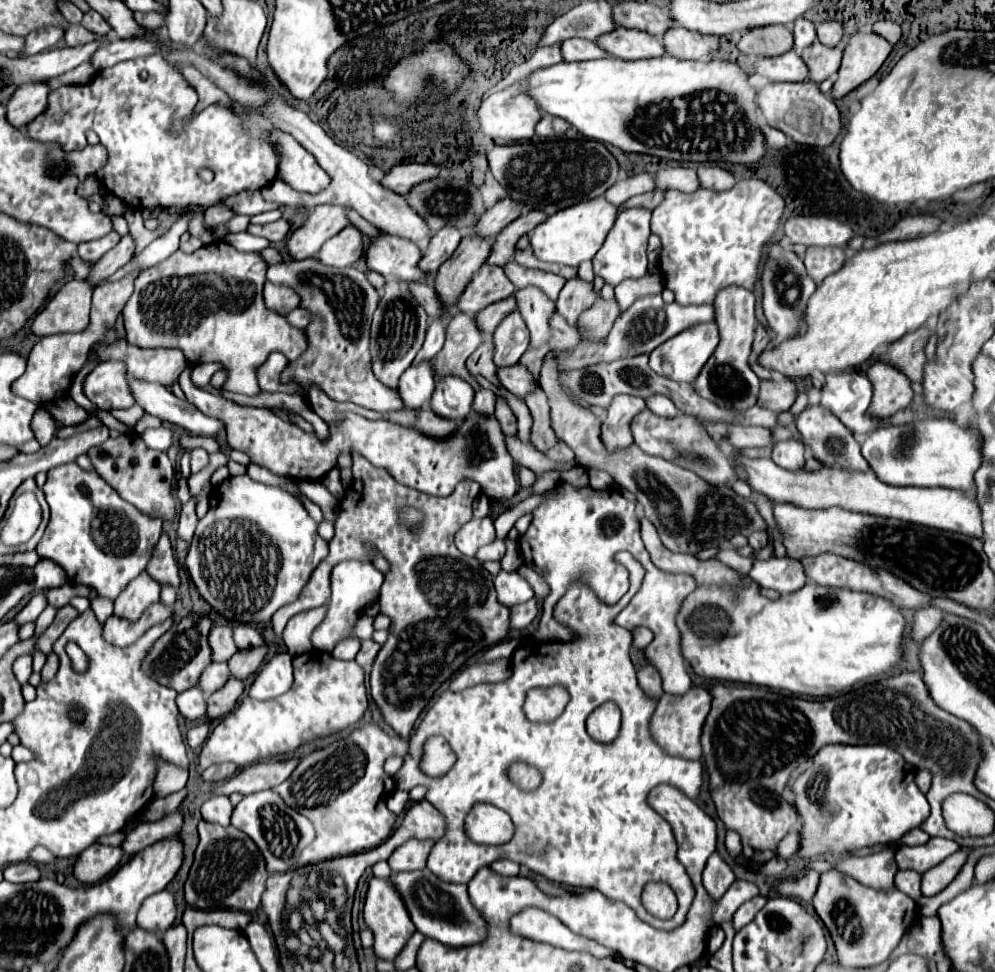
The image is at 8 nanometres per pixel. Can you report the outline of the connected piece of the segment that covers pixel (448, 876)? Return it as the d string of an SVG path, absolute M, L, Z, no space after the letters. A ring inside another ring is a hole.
M619 552L617 562L623 564L627 570L631 570L631 588L617 604L601 602L587 584L575 580L567 588L565 596L553 608L553 618L559 624L565 624L567 628L571 628L575 632L575 640L571 642L529 642L525 646L519 646L513 652L511 656L513 676L509 680L499 682L499 684L479 684L463 692L445 690L439 696L439 700L431 706L431 710L425 714L415 734L411 736L405 762L401 770L393 776L393 780L399 790L407 790L407 792L415 786L425 786L427 788L425 800L429 800L445 818L445 834L433 846L429 854L429 862L427 862L427 868L433 874L437 874L441 880L465 884L473 878L473 874L479 868L489 866L495 860L507 858L517 864L525 864L529 870L545 876L551 882L569 884L575 888L597 889L611 900L623 900L647 924L651 924L653 916L641 904L641 890L651 880L665 882L675 892L679 908L677 908L677 914L669 920L655 918L653 926L655 928L661 926L663 930L673 930L685 922L695 890L693 890L693 884L685 868L677 860L677 844L673 838L673 830L667 820L663 820L655 810L651 810L651 806L647 804L647 794L653 786L665 782L665 784L675 784L689 798L695 798L701 788L703 766L701 762L691 762L691 760L673 758L665 754L653 742L649 734L649 718L655 710L657 700L647 698L637 684L635 667L629 660L631 632L613 622L615 616L629 604L633 594L639 590L641 580L645 576L645 568L629 552ZM551 684L567 686L571 700L565 712L555 722L547 722L547 724L529 722L523 712L527 690L535 686L545 688ZM607 700L617 702L617 706L623 712L623 724L621 724L619 736L613 742L601 744L601 742L595 742L587 734L585 720L595 708ZM433 734L441 734L451 744L453 752L457 754L455 766L443 778L435 778L435 780L425 776L419 768L423 742L427 740L427 736L433 736ZM519 758L537 766L543 772L543 784L537 792L523 792L517 786L513 786L513 782L509 782L509 778L505 776L505 770L509 768L509 764ZM475 802L489 802L511 814L511 820L517 828L511 842L501 844L501 846L483 846L483 844L473 844L463 834L463 818L467 816L467 812L473 808Z

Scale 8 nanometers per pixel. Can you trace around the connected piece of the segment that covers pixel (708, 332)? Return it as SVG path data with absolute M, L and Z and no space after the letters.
M709 322L709 324L695 324L679 334L675 334L673 338L669 338L667 342L663 342L661 346L657 346L651 354L649 354L649 366L661 374L667 376L671 380L677 382L693 382L701 368L705 366L705 362L711 358L713 350L719 344L719 332L717 332L717 324Z

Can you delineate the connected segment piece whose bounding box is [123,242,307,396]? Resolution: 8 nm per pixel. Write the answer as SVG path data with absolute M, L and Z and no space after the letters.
M227 242L201 246L193 254L183 254L177 250L161 264L141 272L135 280L135 294L123 308L127 342L139 348L179 348L191 364L219 362L227 370L227 380L222 390L247 396L259 394L261 388L257 388L257 368L271 352L285 352L285 356L293 362L307 348L305 332L293 328L285 322L285 316L271 312L263 304L265 272L267 264L257 252L239 252Z

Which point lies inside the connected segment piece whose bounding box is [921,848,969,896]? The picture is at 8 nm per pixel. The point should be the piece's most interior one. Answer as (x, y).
(934, 881)

